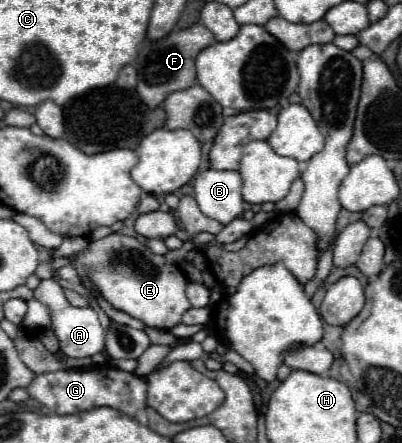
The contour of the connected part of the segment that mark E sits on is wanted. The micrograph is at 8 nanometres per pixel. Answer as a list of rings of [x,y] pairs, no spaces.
[[[111,233],[99,241],[91,241],[87,245],[87,249],[83,249],[81,253],[71,257],[71,265],[77,269],[77,275],[81,281],[93,283],[99,291],[99,295],[103,295],[115,309],[125,311],[127,315],[143,321],[147,327],[157,327],[157,329],[171,329],[177,323],[181,323],[183,313],[191,307],[187,295],[185,295],[185,287],[187,287],[187,279],[183,275],[183,271],[171,263],[167,263],[167,259],[163,255],[155,255],[149,251],[147,245],[143,245],[139,239],[129,237],[129,235],[119,235],[119,233]]]

